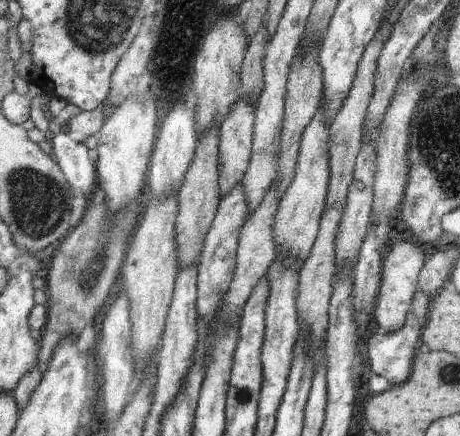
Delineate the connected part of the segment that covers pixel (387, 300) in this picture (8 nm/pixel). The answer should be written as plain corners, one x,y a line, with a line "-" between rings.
397,237
397,241
385,252
382,259
379,291
372,315
372,319
385,331
397,331
403,327
406,315
411,311
410,305
418,289
418,277
425,259
426,253
421,251
421,245
402,240
401,237

